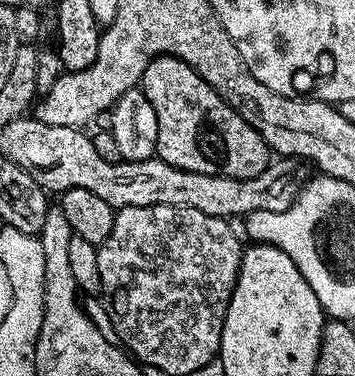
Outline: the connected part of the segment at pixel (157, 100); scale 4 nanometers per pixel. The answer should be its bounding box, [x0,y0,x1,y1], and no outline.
[141,55,272,179]

